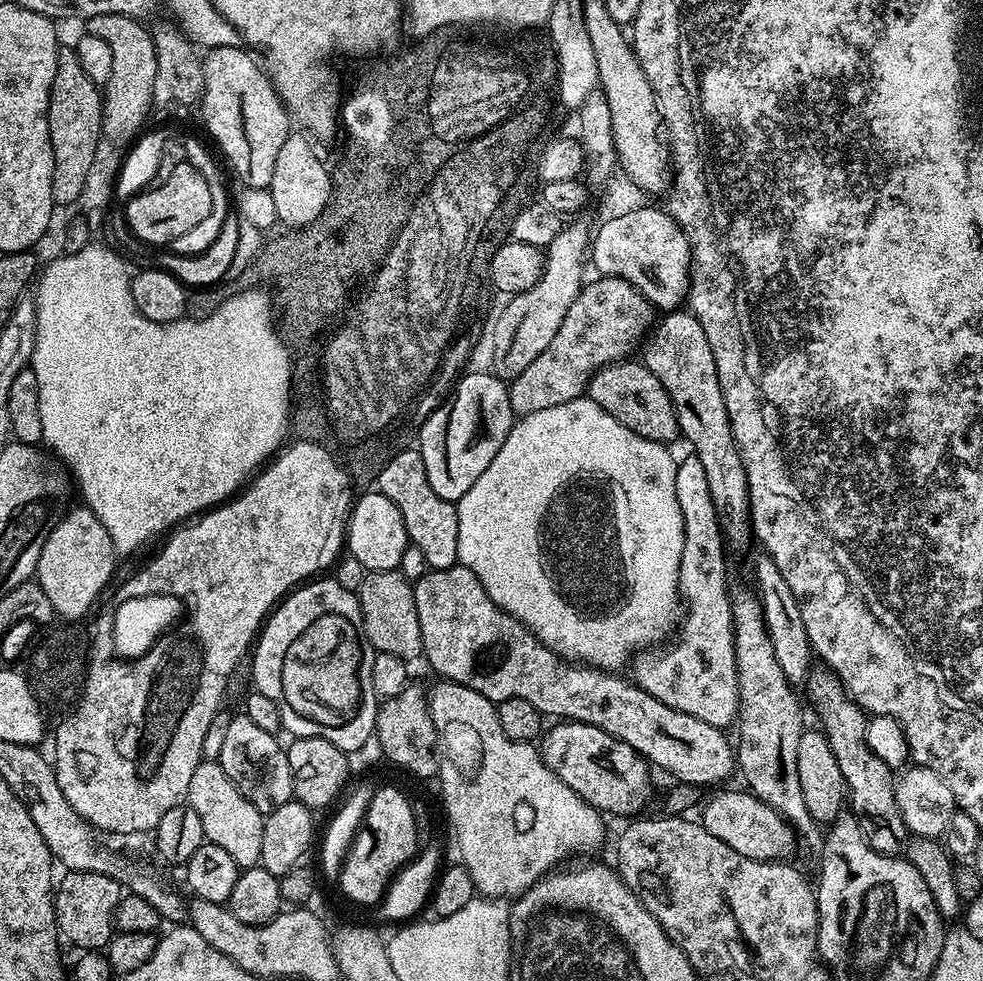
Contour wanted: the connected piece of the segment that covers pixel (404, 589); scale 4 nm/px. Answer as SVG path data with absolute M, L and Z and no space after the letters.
M398 570L365 573L358 599L363 614L365 641L371 647L373 645L376 652L395 654L409 662L423 655L421 627L411 581Z

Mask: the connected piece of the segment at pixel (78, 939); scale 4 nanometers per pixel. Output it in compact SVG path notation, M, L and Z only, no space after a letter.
M65 871L63 875L54 888L59 935L80 948L76 950L107 949L116 928L116 908L122 899L122 885L106 874Z

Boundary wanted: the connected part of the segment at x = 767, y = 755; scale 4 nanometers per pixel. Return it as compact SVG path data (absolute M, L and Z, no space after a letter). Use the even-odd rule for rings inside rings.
M749 592L732 596L732 629L740 690L740 741L737 739L734 744L738 772L748 783L745 784L747 791L774 809L803 843L805 840L816 850L821 847L822 832L810 810L806 810L802 786L798 782L798 738L802 738L806 730L806 724L800 721L800 700L792 693L793 685L782 674L778 658L774 658L759 599Z

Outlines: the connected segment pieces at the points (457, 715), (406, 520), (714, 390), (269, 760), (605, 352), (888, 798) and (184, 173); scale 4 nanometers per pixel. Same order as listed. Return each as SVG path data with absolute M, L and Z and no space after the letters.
M441 679L440 684L436 684L427 693L428 709L432 715L432 721L436 727L436 739L439 747L442 749L442 759L440 762L440 770L438 773L438 781L440 780L440 792L442 797L442 805L446 810L451 812L456 824L455 832L458 833L463 844L463 858L467 858L468 862L464 865L467 868L470 878L474 882L476 892L484 898L515 898L526 889L533 887L536 881L541 879L546 873L553 869L553 866L559 862L560 858L566 853L578 848L592 848L604 836L604 820L605 817L592 807L591 804L580 797L574 790L570 790L570 786L566 786L566 782L562 782L562 778L558 774L554 774L554 770L550 770L544 765L544 759L540 757L537 745L526 740L511 740L502 730L501 724L498 722L498 714L496 713L496 704L488 700L482 694L478 694L478 690L470 690L461 684L454 684L450 680Z
M409 446L394 454L394 458L382 466L374 484L383 496L398 506L408 543L422 550L429 569L453 568L458 563L458 510L453 501L434 494L434 486L430 486L430 478L426 478L426 462L422 462L419 447Z
M672 310L661 316L664 317L661 318L660 325L657 328L655 325L643 341L642 362L648 367L650 374L654 374L654 378L658 378L662 386L666 386L666 394L670 394L670 402L674 406L674 414L680 427L679 435L688 439L688 444L692 447L689 449L698 458L698 462L702 462L702 470L706 470L706 486L716 507L716 515L723 521L723 533L731 543L733 540L736 544L744 544L754 536L750 519L752 507L748 497L748 479L740 452L736 449L722 386L718 382L714 350L710 350L710 342L706 342L706 330L702 330L691 311Z
M243 714L231 717L223 739L221 754L219 757L222 770L234 782L238 790L262 813L278 810L288 800L293 799L292 775L290 774L290 762L285 745L276 741L273 733L262 730L262 726L254 726L250 718Z
M600 276L593 284L585 283L574 302L570 302L570 310L566 310L566 318L562 318L562 326L558 326L558 334L554 334L550 346L508 384L513 417L538 414L538 410L550 410L550 406L581 399L597 369L631 353L628 351L632 343L649 331L652 315L652 305L630 282L617 276Z
M813 667L809 671L806 687L808 696L824 723L822 731L830 742L830 750L834 750L838 770L842 770L850 811L859 820L860 829L864 831L871 848L887 856L900 856L905 851L910 833L898 810L894 769L886 766L886 762L882 762L882 758L878 758L878 754L874 754L866 742L869 717L849 696L836 673L827 667L819 667Z
M181 162L170 170L166 182L144 188L129 199L126 206L127 224L137 241L170 246L210 214L210 186L206 186L206 178L202 178L192 164Z

